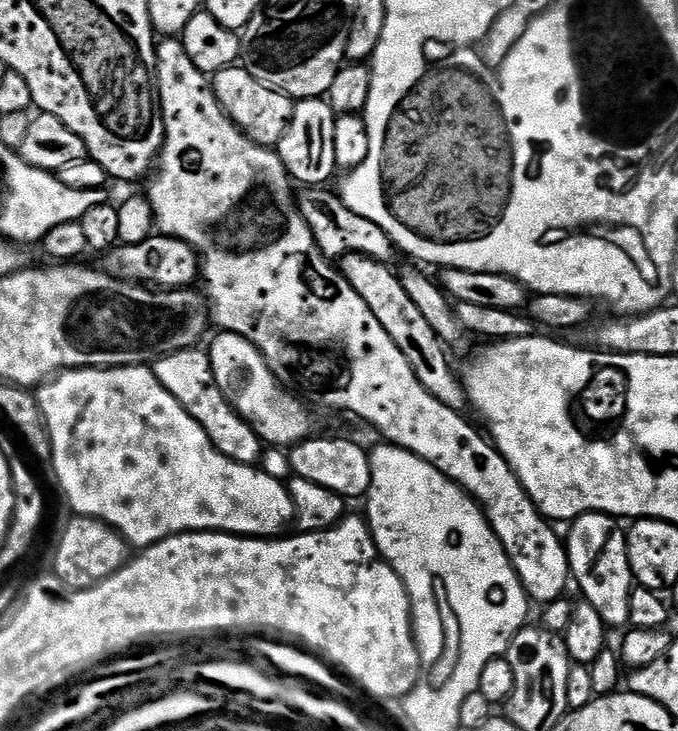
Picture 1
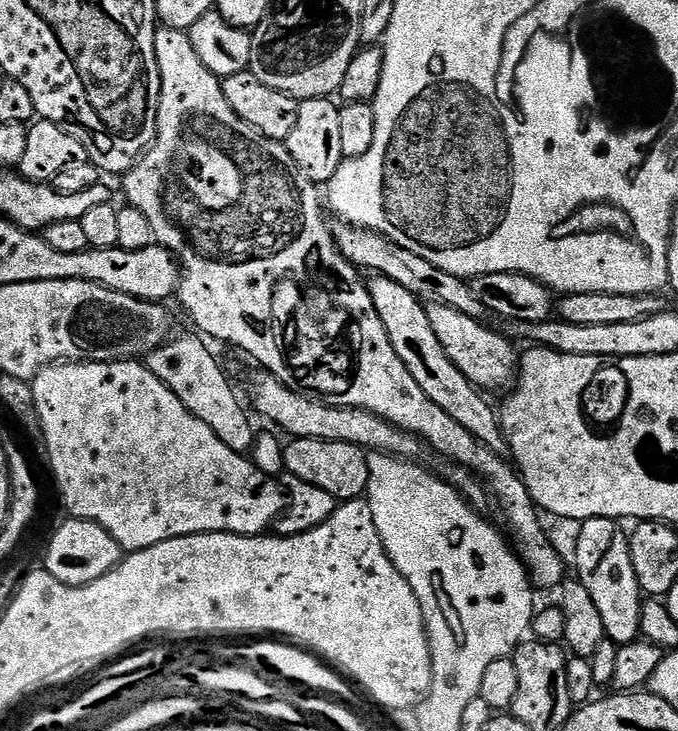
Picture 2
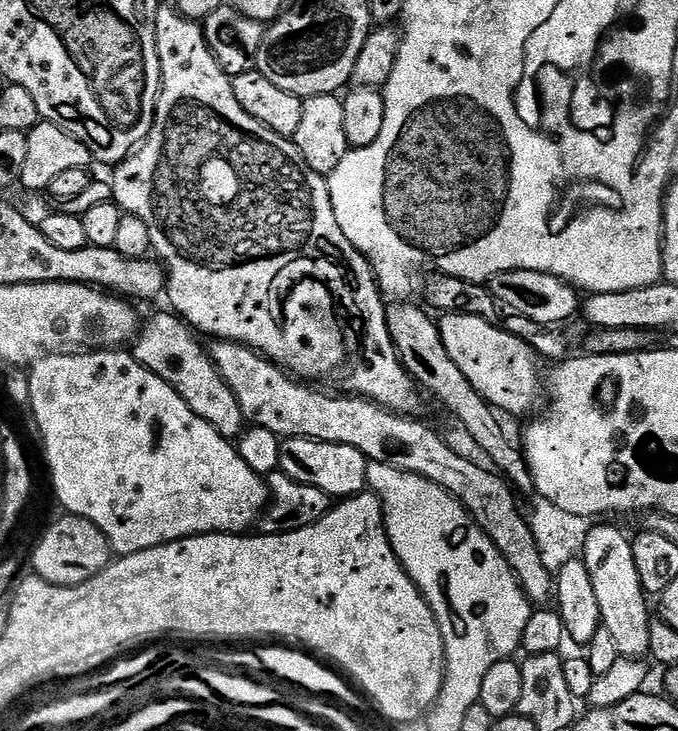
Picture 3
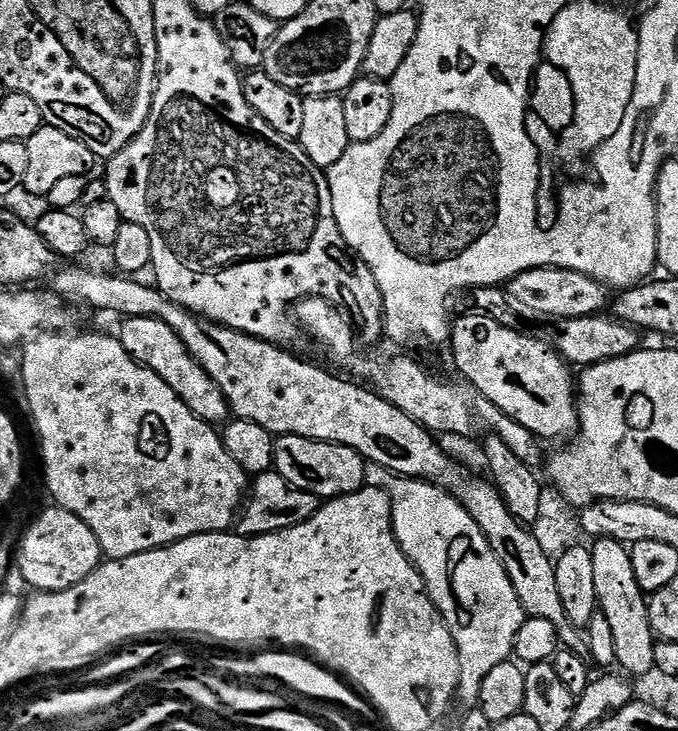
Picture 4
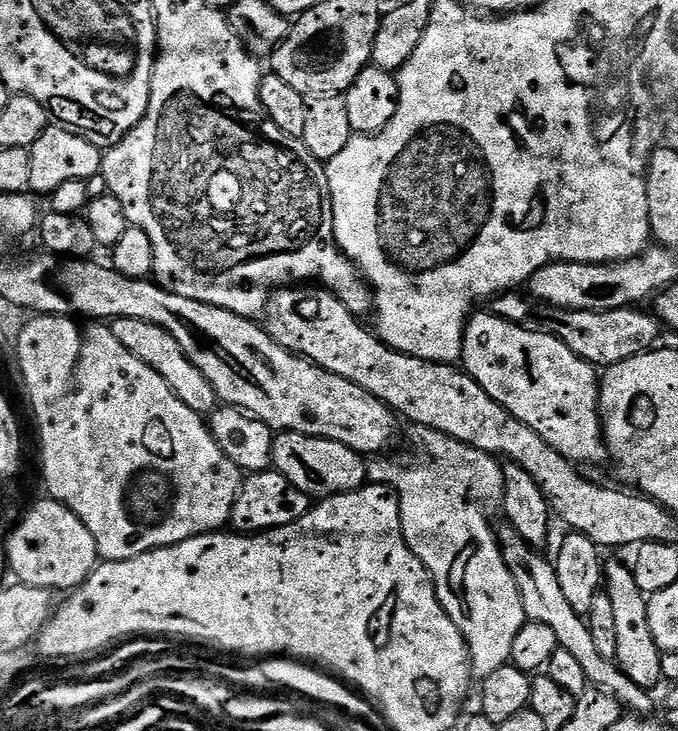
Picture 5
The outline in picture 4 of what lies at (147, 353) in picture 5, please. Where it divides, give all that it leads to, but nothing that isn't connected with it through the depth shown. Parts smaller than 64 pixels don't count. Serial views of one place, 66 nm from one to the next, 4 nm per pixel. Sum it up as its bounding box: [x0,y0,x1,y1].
[118,316,230,426]

